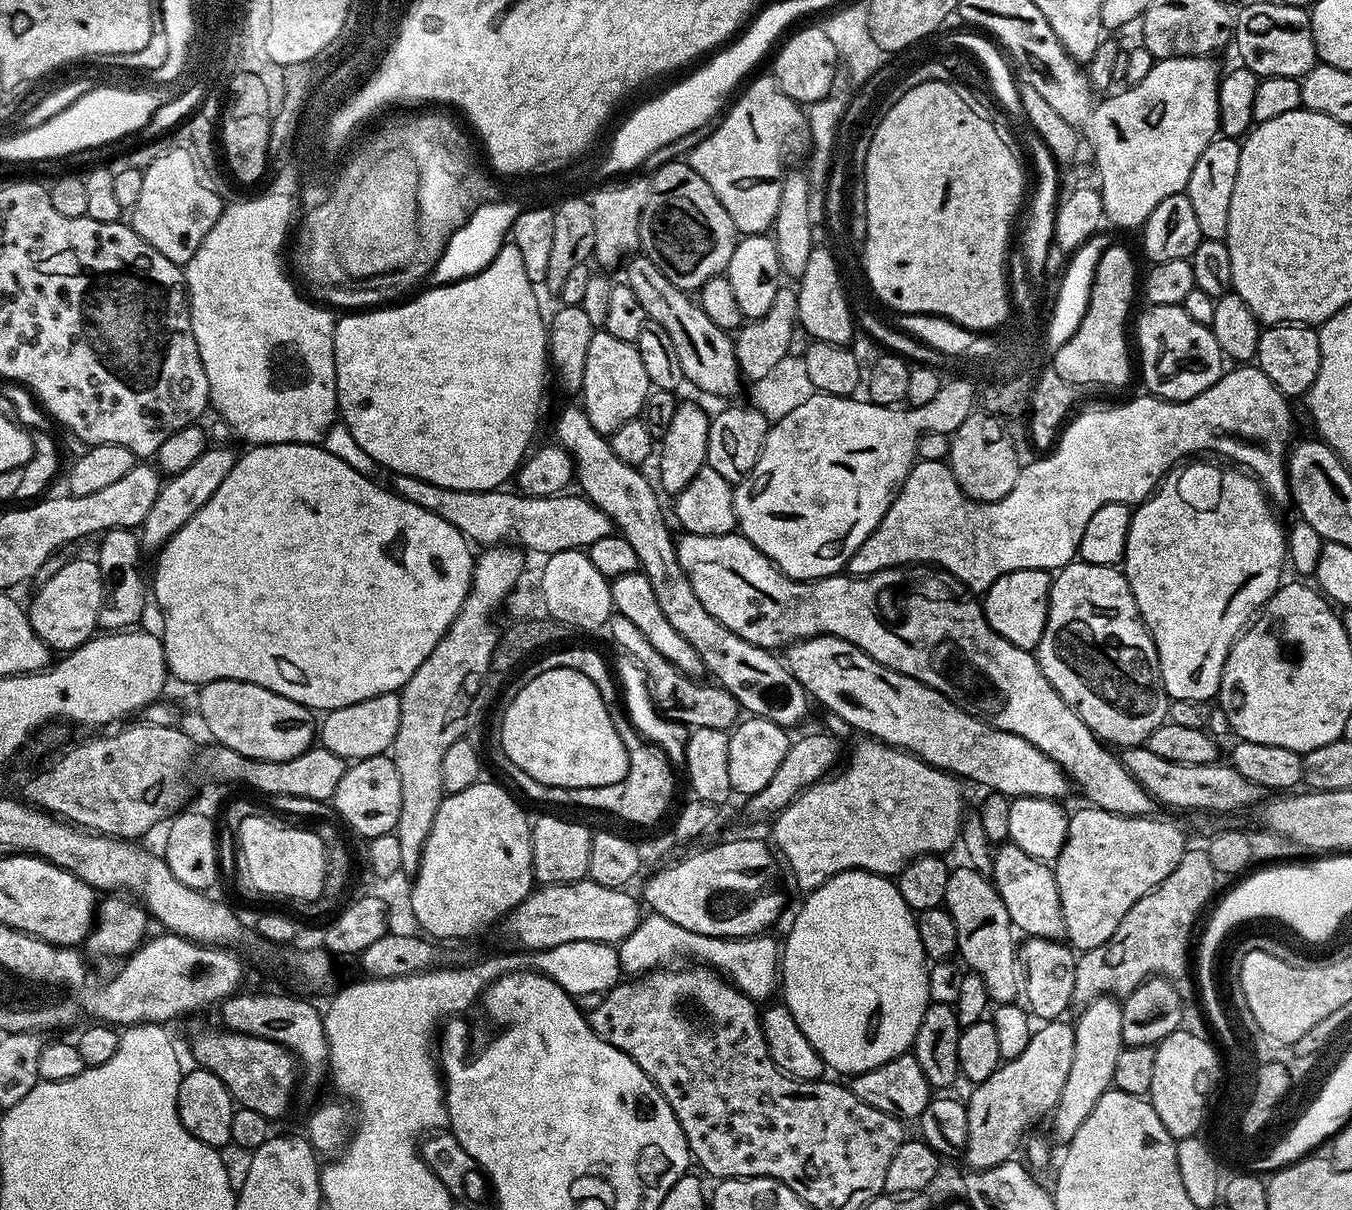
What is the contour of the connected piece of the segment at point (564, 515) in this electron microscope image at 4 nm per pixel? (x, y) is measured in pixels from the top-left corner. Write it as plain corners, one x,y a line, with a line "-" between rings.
395,473
391,479
393,491
415,505
438,514
467,536
469,541
477,545
480,543
480,546
496,546
501,542
516,543
529,553
532,551
542,554
541,556
549,556
566,549
587,548
599,538
611,535
614,530
612,520
600,508
578,494
568,496
569,493
564,492
558,496
534,499
514,492
504,492
508,490
454,490
400,473

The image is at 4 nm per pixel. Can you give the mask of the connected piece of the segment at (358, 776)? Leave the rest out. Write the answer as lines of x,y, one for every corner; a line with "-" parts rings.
391,755
355,761
345,771
342,782
338,782
335,804
341,818
363,838
395,832
398,814
402,810
402,782
398,782
398,770

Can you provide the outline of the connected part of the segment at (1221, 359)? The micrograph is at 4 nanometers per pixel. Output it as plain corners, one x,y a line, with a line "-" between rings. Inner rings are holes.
1179,304
1145,307
1136,324
1140,343
1140,364
1144,367
1144,384
1149,393
1162,400
1189,400
1214,386
1226,371
1226,357
1214,338
1211,327
1194,322

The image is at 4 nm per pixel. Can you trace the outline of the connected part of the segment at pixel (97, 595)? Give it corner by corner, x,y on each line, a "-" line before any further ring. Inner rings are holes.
69,559
68,564
54,574
54,578
43,581
39,587
26,611
32,629
49,649
56,651
57,648
60,654
67,654
92,639
98,628
100,603
104,597
104,578
95,559

